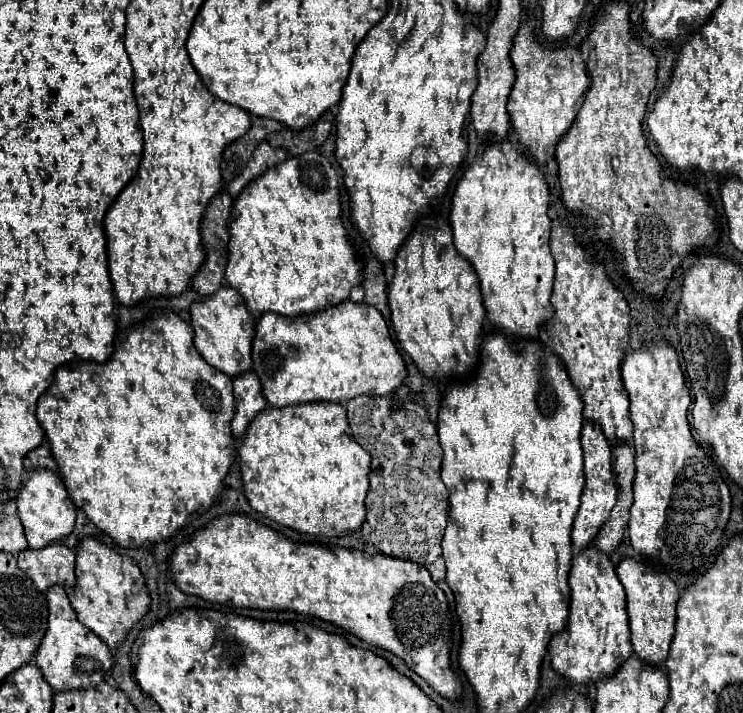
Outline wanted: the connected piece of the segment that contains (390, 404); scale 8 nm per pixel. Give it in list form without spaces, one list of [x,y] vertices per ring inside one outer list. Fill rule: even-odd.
[[[357,396],[347,404],[347,420],[353,430],[353,438],[371,454],[371,474],[373,484],[369,488],[365,506],[367,522],[371,526],[371,542],[379,548],[381,554],[411,560],[421,566],[433,564],[441,556],[441,540],[447,524],[449,492],[441,482],[441,446],[437,438],[437,428],[429,420],[427,410],[415,402],[395,400],[393,396],[377,398]]]

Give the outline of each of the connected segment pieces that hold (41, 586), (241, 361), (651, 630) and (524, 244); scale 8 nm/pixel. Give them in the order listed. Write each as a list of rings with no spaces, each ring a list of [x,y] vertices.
[[[53,542],[51,546],[45,546],[43,550],[25,550],[17,556],[19,568],[33,580],[33,584],[37,586],[39,592],[47,592],[51,586],[75,586],[77,578],[75,578],[75,552],[69,550],[65,544],[61,542]]]
[[[223,284],[211,298],[193,304],[191,326],[195,330],[195,346],[205,362],[209,362],[209,366],[221,370],[229,378],[251,370],[251,342],[255,336],[255,318],[243,306],[243,298],[237,290]]]
[[[623,558],[617,564],[617,576],[627,592],[627,612],[629,612],[629,624],[631,624],[631,642],[633,652],[645,660],[647,664],[663,666],[669,654],[669,644],[673,640],[675,632],[675,606],[679,600],[679,592],[675,582],[661,570],[655,570],[645,560],[635,558]]]
[[[509,138],[487,144],[483,154],[467,166],[451,196],[449,220],[453,228],[455,248],[473,264],[479,276],[483,306],[487,310],[489,324],[505,334],[537,338],[543,320],[549,320],[553,316],[553,308],[549,302],[553,288],[553,256],[549,250],[551,218],[547,216],[547,206],[549,190],[545,176],[541,174],[537,164],[531,164]]]

